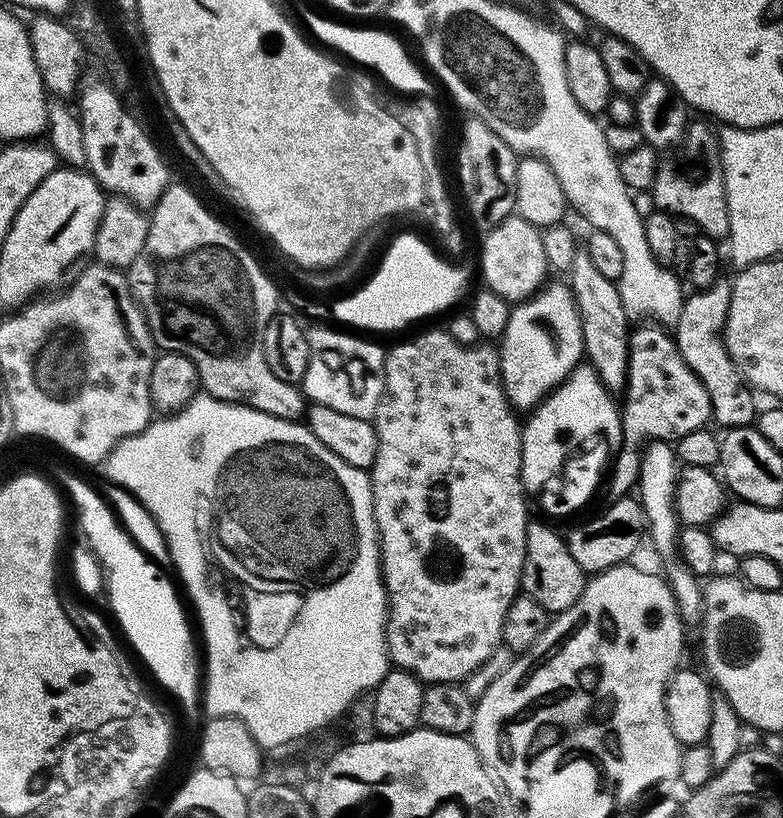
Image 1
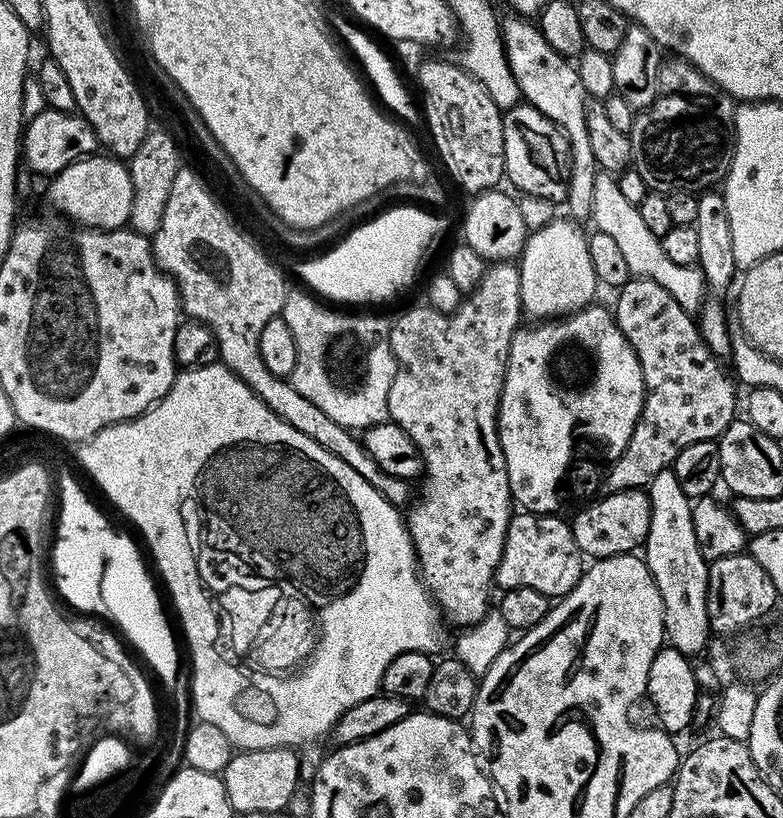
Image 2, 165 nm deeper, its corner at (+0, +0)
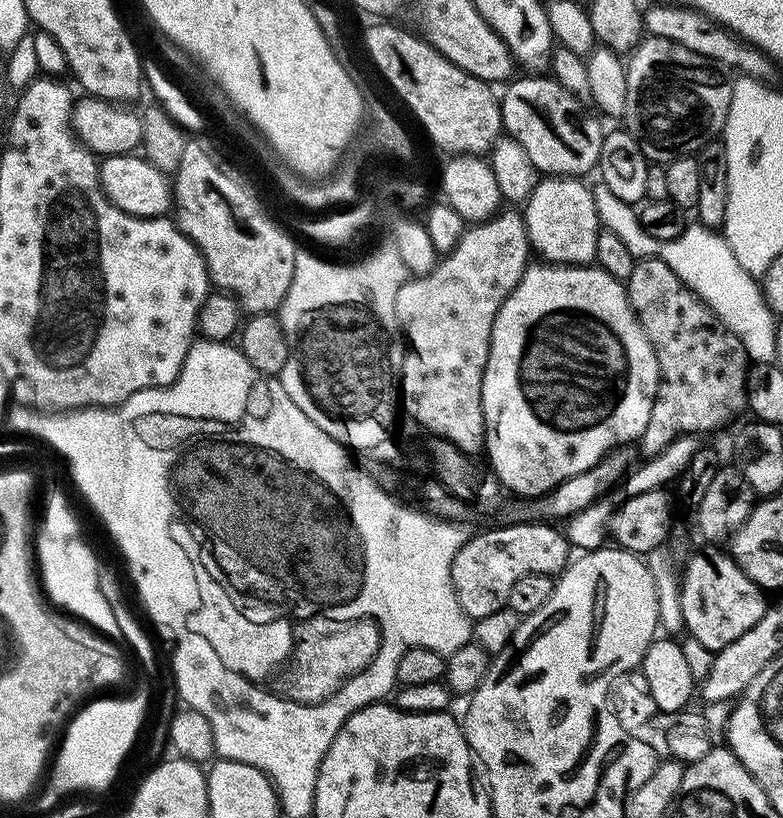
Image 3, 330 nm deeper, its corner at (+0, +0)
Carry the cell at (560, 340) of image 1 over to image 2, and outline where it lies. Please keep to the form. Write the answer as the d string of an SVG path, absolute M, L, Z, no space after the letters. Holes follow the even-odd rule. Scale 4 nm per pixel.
M557 218L542 230L531 233L518 257L522 312L536 322L579 312L589 307L598 291L594 265L590 262L588 237L579 223L568 218Z

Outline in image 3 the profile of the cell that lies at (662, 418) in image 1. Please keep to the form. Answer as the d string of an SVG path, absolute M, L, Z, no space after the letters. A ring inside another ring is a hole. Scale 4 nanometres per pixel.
M652 256L637 259L634 274L626 282L628 301L648 336L650 346L656 355L658 370L660 371L660 385L654 398L654 410L650 410L650 422L646 422L646 430L640 435L638 452L641 457L657 456L670 446L670 442L679 436L695 436L712 432L723 426L727 420L732 420L741 411L745 411L748 395L746 382L750 361L742 342L738 342L736 335L725 326L719 318L698 298L698 294L691 292L666 266L666 262L656 260Z

